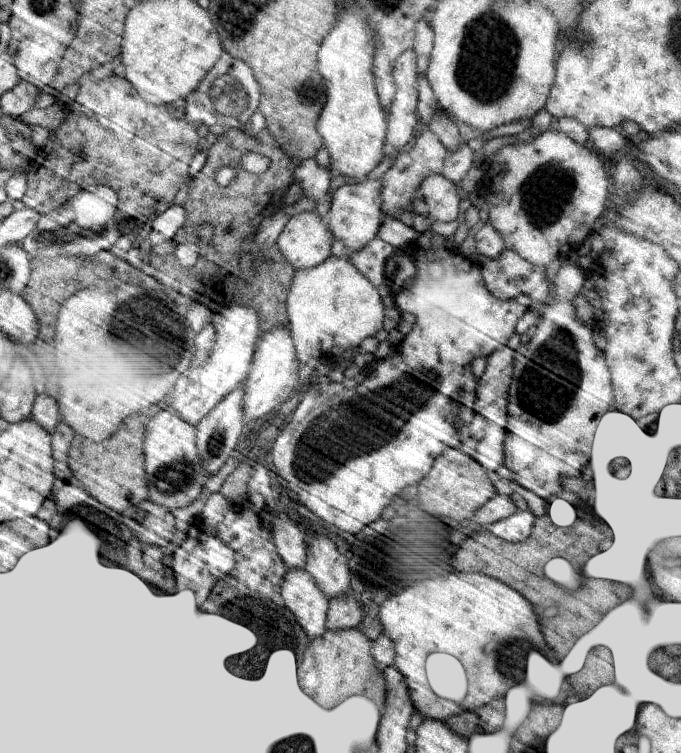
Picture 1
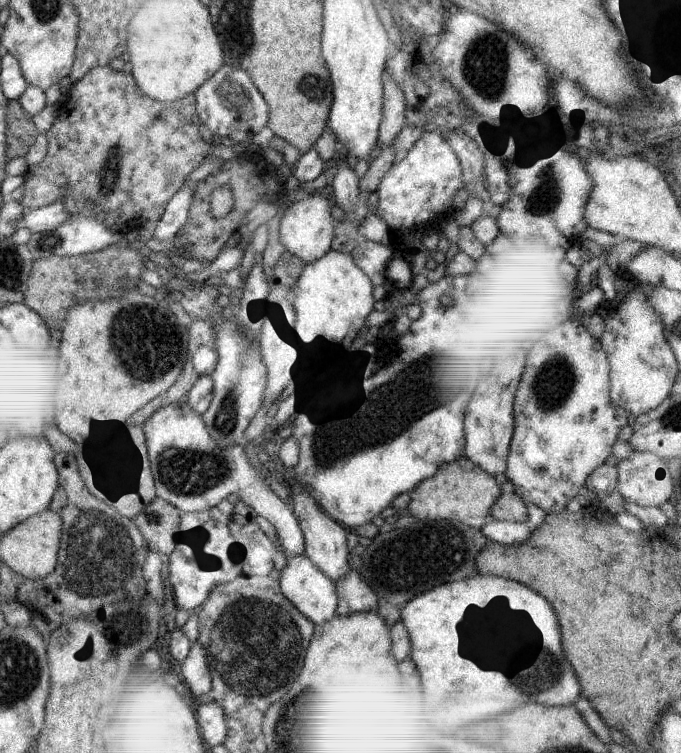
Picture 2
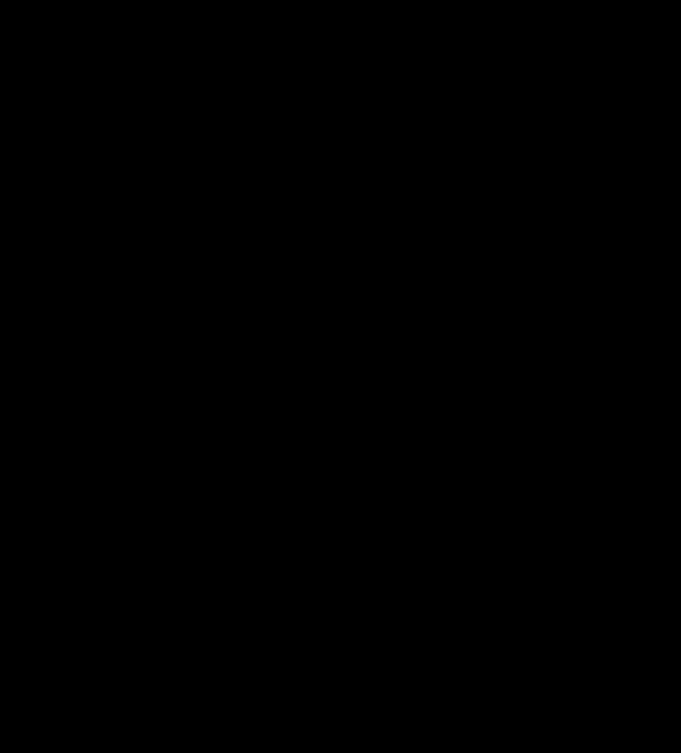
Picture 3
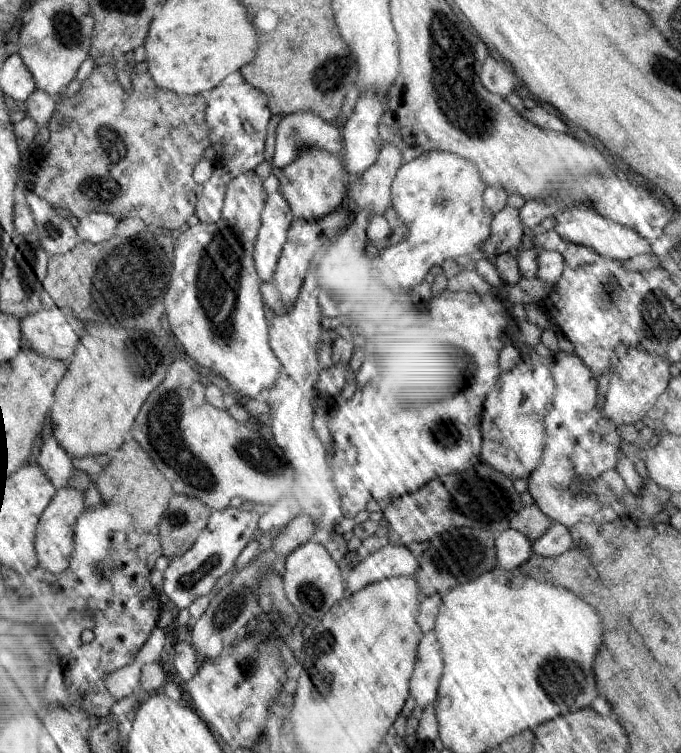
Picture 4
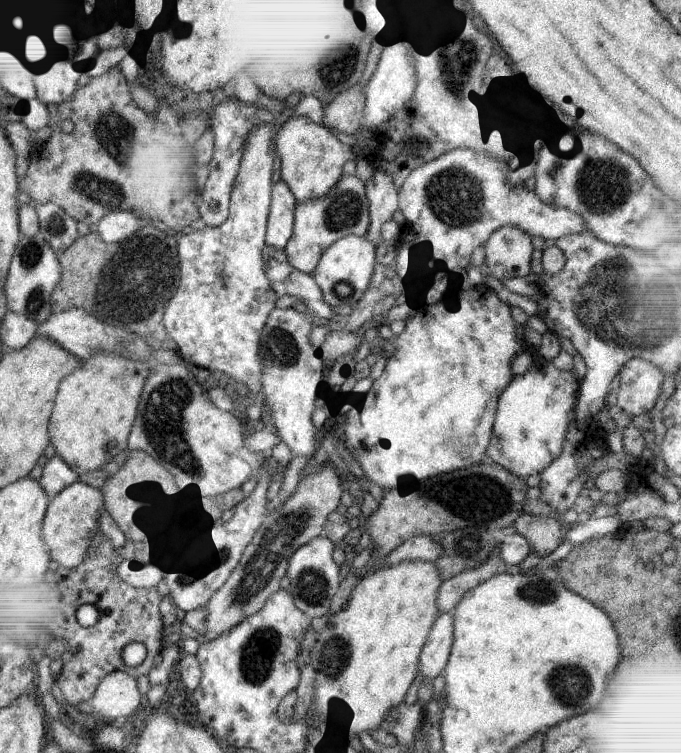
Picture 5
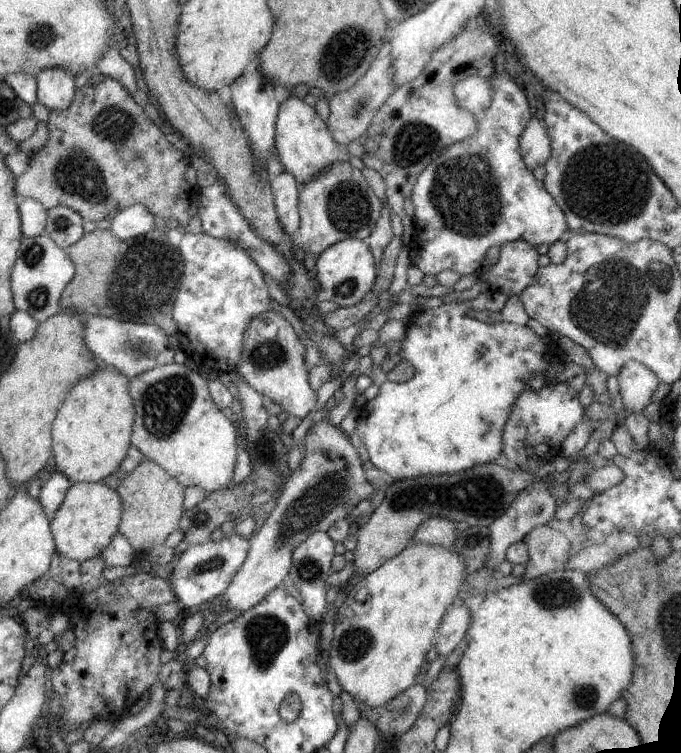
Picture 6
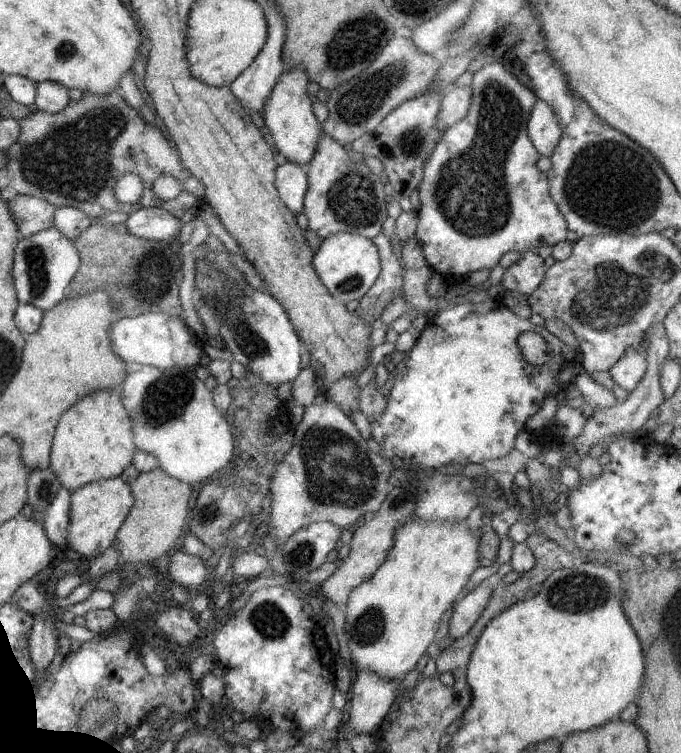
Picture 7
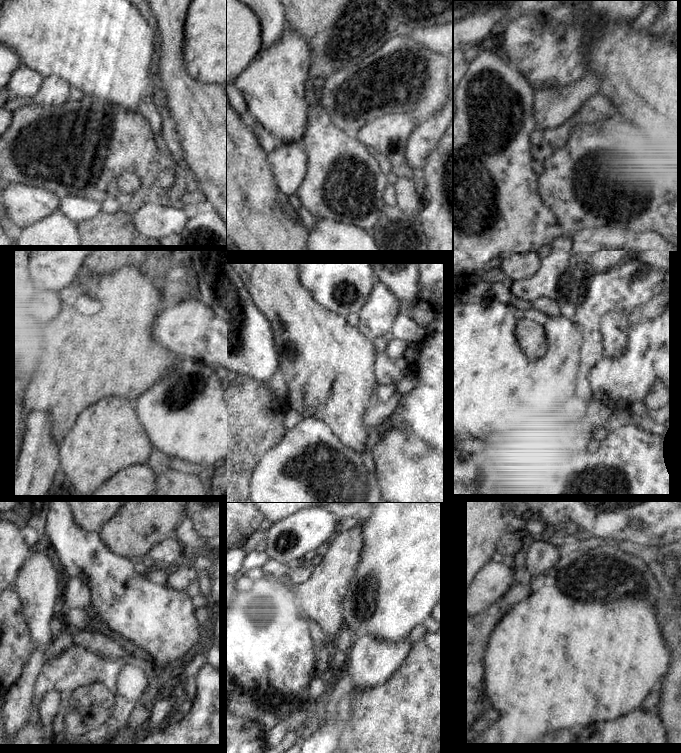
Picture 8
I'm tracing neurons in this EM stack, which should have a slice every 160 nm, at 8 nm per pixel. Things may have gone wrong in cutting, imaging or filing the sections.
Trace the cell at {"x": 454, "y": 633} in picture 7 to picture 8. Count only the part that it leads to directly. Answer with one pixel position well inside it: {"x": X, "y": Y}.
{"x": 492, "y": 580}

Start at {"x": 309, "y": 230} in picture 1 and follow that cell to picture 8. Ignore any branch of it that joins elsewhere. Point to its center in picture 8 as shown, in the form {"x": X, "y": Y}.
{"x": 272, "y": 84}

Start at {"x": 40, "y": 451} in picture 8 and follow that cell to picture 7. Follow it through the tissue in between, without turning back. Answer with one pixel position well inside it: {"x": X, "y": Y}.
{"x": 0, "y": 494}

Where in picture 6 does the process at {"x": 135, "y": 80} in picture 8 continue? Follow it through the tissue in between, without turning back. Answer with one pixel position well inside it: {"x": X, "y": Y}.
{"x": 8, "y": 18}

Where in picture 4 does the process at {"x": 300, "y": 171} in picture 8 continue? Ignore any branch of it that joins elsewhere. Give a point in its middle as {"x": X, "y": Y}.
{"x": 276, "y": 218}

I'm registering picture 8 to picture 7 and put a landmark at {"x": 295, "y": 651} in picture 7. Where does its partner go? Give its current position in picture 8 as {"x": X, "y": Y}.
{"x": 280, "y": 651}

